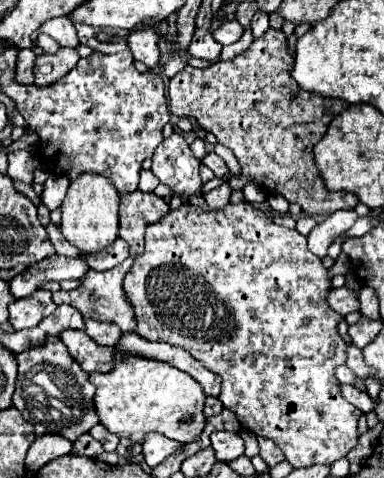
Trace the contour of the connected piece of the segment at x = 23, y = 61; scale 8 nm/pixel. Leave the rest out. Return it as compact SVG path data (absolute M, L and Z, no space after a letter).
M19 50L17 56L17 82L19 84L33 84L35 76L33 76L33 68L35 68L35 52L33 50Z

